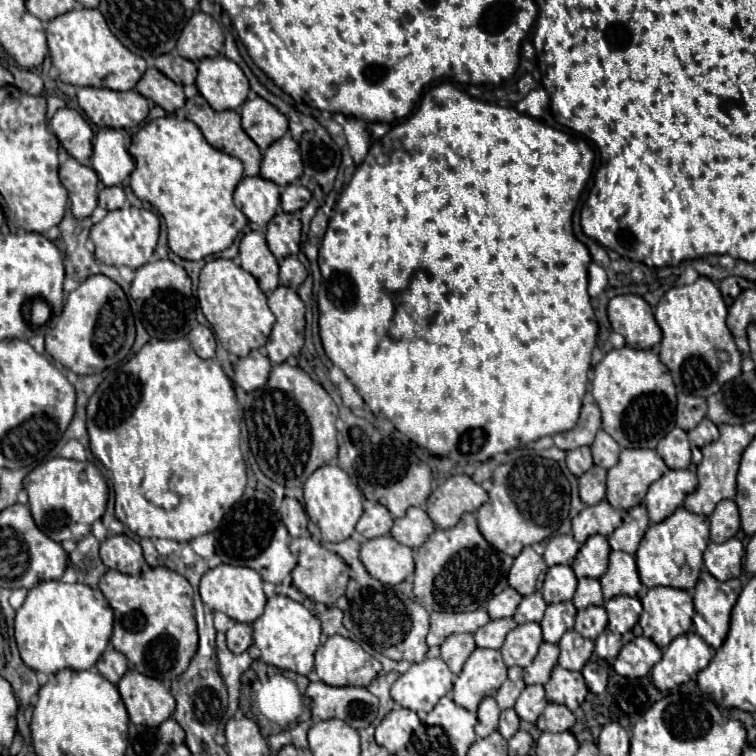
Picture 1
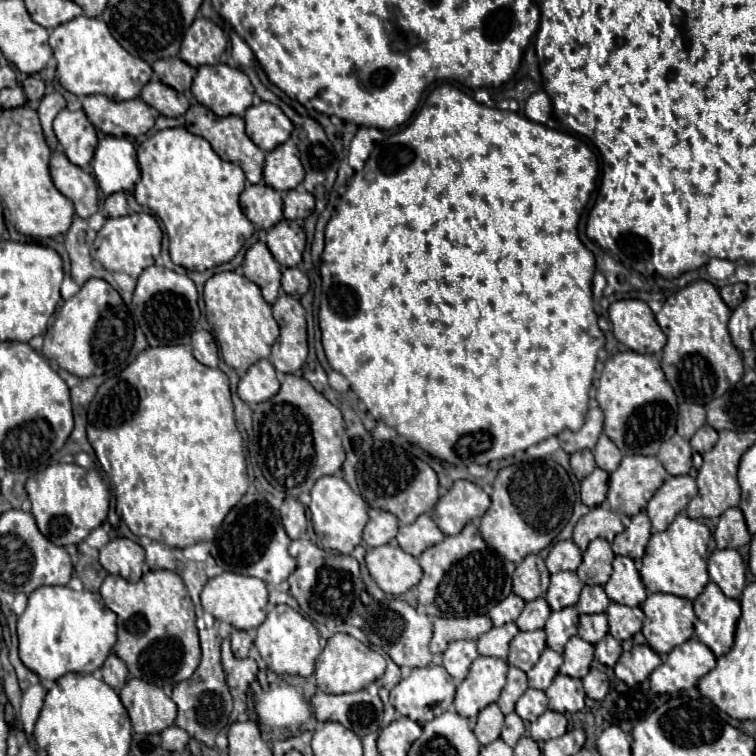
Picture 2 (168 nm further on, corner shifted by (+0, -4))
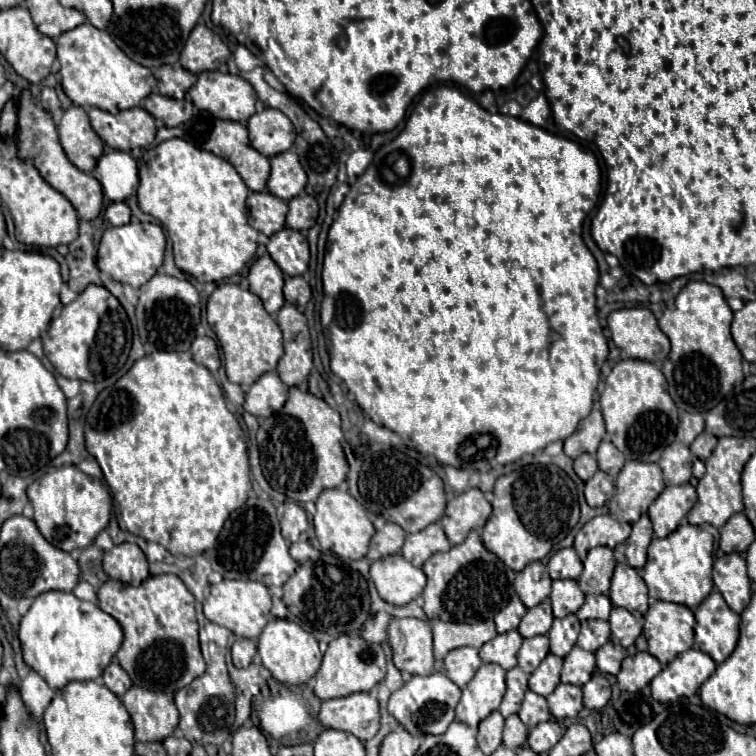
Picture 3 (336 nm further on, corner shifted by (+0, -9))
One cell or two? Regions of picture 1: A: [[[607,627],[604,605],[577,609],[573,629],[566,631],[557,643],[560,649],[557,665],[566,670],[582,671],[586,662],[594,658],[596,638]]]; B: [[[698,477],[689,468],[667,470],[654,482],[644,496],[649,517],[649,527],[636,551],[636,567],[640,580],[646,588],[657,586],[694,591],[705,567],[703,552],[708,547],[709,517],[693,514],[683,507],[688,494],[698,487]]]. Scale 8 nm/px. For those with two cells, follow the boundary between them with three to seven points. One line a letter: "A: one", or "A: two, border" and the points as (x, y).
A: two, border (572, 629), (583, 635), (594, 641)
B: two, border (682, 507), (678, 507), (659, 522), (649, 523)

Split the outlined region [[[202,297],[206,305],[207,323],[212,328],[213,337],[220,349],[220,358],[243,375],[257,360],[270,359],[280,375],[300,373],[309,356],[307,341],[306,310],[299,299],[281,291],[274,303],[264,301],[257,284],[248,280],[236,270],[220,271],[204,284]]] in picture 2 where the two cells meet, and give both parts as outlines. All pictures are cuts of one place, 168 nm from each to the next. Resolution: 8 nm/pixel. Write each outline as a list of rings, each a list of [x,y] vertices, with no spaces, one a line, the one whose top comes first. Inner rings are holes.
[[[236,270],[220,271],[204,284],[202,297],[206,305],[207,323],[212,328],[213,337],[220,349],[220,358],[243,375],[257,360],[269,359],[272,345],[276,342],[280,329],[274,319],[271,304],[264,301],[257,284],[248,280],[242,272]]]
[[[281,291],[271,305],[280,334],[269,354],[271,364],[280,375],[300,373],[309,356],[306,310],[299,299]]]

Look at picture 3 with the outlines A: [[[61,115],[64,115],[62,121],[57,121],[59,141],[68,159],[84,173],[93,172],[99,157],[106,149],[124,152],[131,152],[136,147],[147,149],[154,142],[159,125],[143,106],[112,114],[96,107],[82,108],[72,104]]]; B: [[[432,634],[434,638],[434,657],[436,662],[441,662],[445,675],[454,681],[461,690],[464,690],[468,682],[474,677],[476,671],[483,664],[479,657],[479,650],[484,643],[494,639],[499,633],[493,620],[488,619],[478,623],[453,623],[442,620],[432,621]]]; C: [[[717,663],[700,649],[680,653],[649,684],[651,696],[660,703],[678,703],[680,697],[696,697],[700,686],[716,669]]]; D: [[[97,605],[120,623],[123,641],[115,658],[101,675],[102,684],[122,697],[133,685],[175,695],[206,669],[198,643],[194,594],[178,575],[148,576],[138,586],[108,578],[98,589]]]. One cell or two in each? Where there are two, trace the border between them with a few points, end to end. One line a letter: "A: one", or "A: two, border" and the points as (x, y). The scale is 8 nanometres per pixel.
A: two, border (87, 108), (86, 114), (91, 127), (106, 148)
B: two, border (479, 649), (468, 645), (458, 646), (441, 662)
C: one
D: two, border (115, 658), (124, 671), (133, 684)

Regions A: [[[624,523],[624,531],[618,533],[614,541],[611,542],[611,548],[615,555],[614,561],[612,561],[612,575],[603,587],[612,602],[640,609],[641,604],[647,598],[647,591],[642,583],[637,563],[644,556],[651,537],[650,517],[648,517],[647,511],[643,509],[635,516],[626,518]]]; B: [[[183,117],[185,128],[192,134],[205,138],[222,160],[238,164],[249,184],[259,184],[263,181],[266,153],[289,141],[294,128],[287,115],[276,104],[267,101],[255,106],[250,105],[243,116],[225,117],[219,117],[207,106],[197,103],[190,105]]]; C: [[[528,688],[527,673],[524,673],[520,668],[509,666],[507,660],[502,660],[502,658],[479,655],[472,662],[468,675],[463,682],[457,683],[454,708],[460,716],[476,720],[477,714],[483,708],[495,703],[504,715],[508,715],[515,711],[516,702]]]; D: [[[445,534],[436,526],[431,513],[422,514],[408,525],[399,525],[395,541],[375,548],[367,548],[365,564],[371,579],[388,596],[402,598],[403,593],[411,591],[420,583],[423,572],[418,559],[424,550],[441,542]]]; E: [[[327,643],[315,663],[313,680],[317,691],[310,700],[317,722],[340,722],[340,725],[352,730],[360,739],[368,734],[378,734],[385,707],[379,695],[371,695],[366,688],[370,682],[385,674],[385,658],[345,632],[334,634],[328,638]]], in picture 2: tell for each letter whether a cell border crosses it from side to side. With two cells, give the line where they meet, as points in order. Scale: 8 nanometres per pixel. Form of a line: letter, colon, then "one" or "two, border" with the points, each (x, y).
A: two, border (615, 555), (627, 555), (636, 563)
B: two, border (243, 116), (245, 133), (265, 154)
C: two, border (509, 666), (505, 683), (495, 703)
D: two, border (394, 541), (406, 551), (417, 559)
E: two, border (365, 689), (362, 688), (343, 693), (317, 691)

